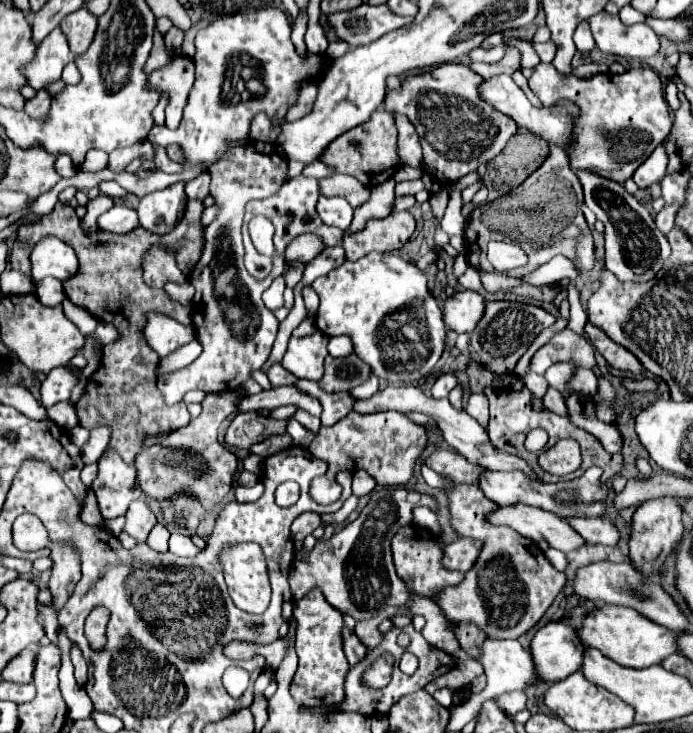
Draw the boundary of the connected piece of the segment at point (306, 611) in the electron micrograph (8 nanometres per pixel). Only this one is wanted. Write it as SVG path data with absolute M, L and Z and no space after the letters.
M312 588L308 596L294 602L294 618L298 622L296 628L296 654L298 654L298 670L292 678L290 694L298 706L320 708L340 704L344 700L344 676L348 672L348 660L342 652L340 628L344 626L342 614L332 608L318 588Z

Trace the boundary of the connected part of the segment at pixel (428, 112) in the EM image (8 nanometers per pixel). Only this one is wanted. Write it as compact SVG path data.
M440 64L428 72L420 72L414 76L404 78L402 86L398 90L388 90L384 98L384 110L390 114L404 114L412 126L416 128L424 152L424 170L436 178L440 184L454 184L468 172L474 172L480 162L492 160L506 142L516 134L516 122L494 108L490 108L486 102L478 96L478 86L484 78L476 74L470 66L464 64Z

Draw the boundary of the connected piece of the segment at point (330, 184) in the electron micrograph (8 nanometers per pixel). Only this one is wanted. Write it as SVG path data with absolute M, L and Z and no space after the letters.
M334 174L332 178L320 180L320 192L324 196L340 196L340 198L346 198L352 204L352 208L362 206L370 198L370 188L366 188L356 178L344 176L344 174Z

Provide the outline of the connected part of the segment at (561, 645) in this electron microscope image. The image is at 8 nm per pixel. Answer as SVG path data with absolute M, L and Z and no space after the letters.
M586 602L580 608L572 608L570 614L564 616L562 622L546 624L534 634L534 638L530 642L530 652L532 652L532 660L536 664L538 678L542 682L560 682L560 680L566 680L570 674L580 670L584 646L580 644L580 640L576 636L576 630L580 626L580 618L586 614L586 610L592 610L592 608L594 608L594 602Z

